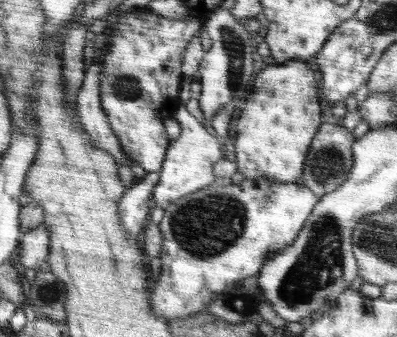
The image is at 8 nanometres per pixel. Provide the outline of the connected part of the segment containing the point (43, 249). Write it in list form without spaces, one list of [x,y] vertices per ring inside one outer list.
[[[42,223],[23,235],[19,245],[20,265],[24,265],[25,269],[43,266],[50,252],[50,228]]]

